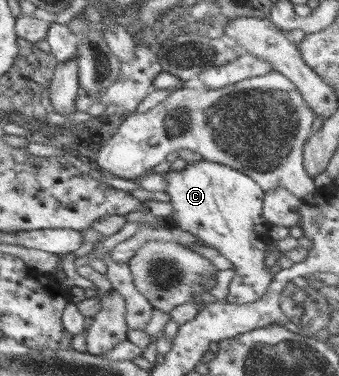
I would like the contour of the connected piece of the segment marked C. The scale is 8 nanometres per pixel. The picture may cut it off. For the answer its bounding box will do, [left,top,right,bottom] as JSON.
[165,159,274,305]

